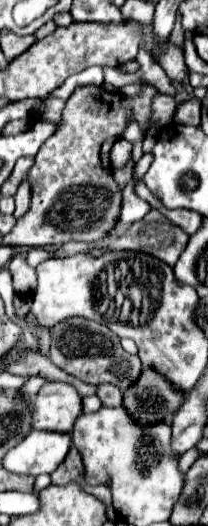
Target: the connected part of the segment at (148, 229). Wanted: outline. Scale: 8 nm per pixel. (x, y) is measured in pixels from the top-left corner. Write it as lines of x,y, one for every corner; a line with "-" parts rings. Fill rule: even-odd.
151,209
141,221
135,221
127,233
123,233
121,237
115,237
115,235
109,235
105,237
101,243
95,243
95,245
87,245
87,243
65,243
61,249
59,249
59,257
71,257
71,255
77,255
89,247
111,247
113,251
119,251
119,249
131,249
131,251
143,251
143,253
149,253
161,261
165,261
167,265
175,265
175,261
179,259
179,255
183,253
185,245
189,241
189,235
183,233
183,229
179,229
177,225
173,225
171,221
167,221
167,217
163,217
157,209

